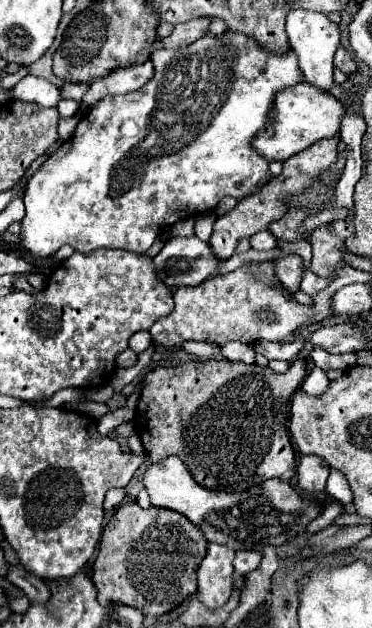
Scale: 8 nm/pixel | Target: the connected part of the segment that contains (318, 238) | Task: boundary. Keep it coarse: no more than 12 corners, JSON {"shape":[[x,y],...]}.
{"shape":[[334,221],[310,235],[312,269],[334,277],[344,263],[344,239],[354,233],[350,221]]}

